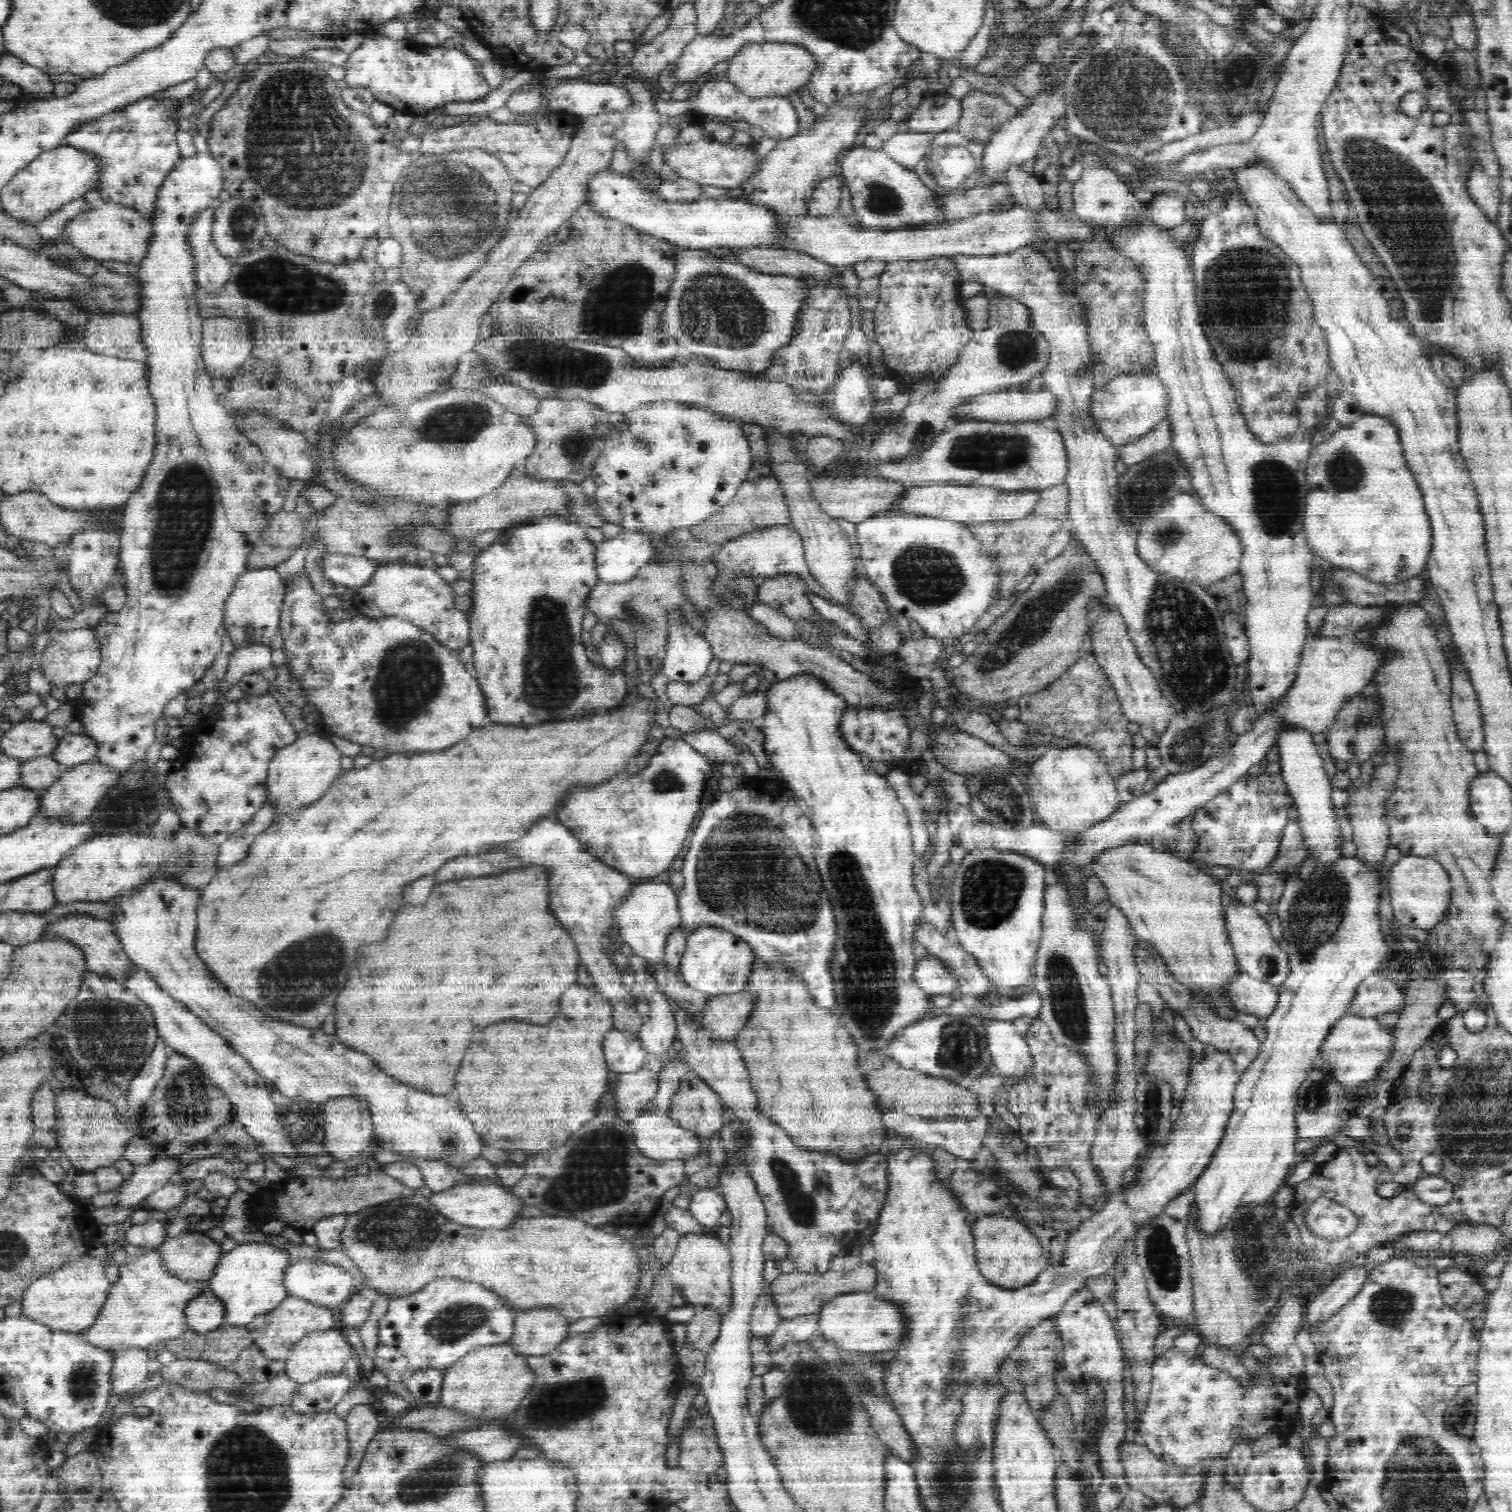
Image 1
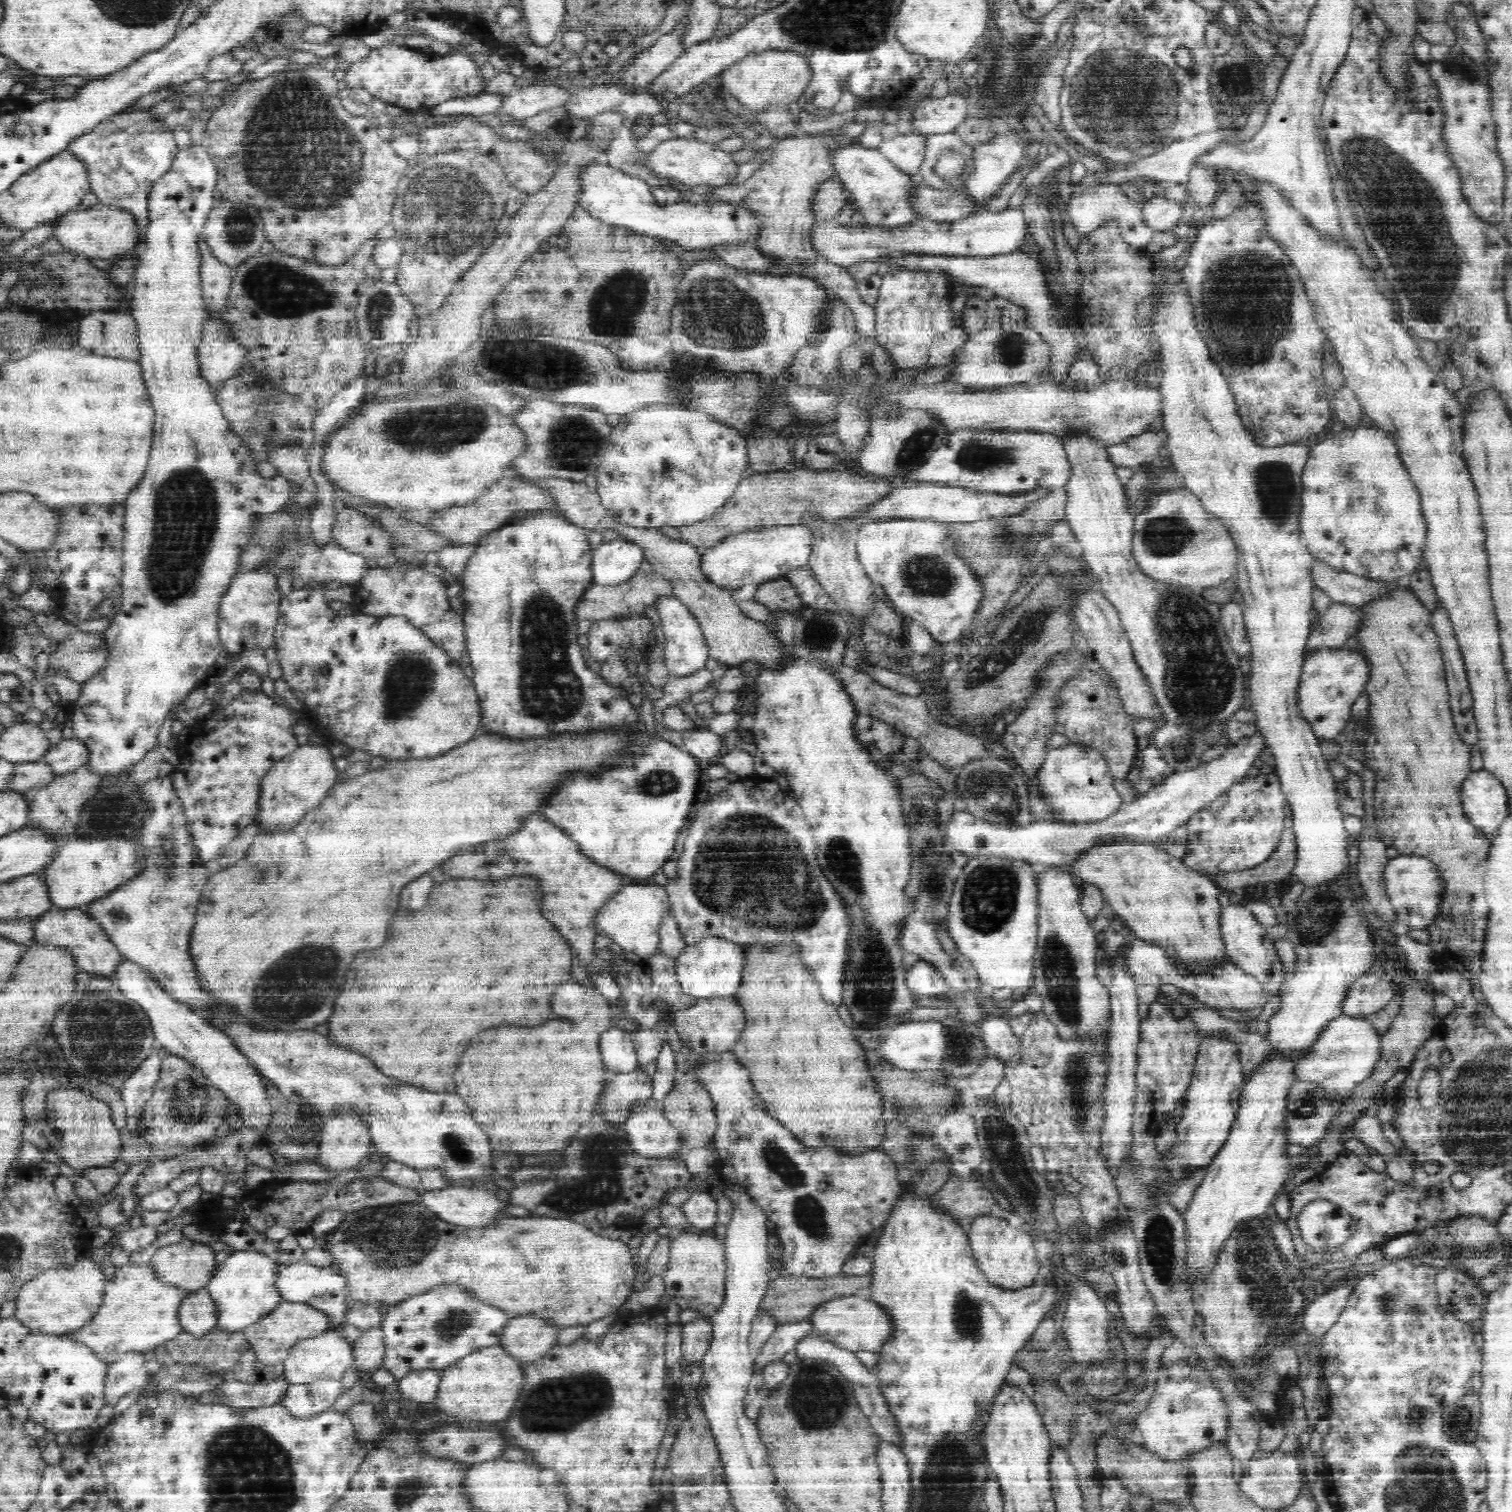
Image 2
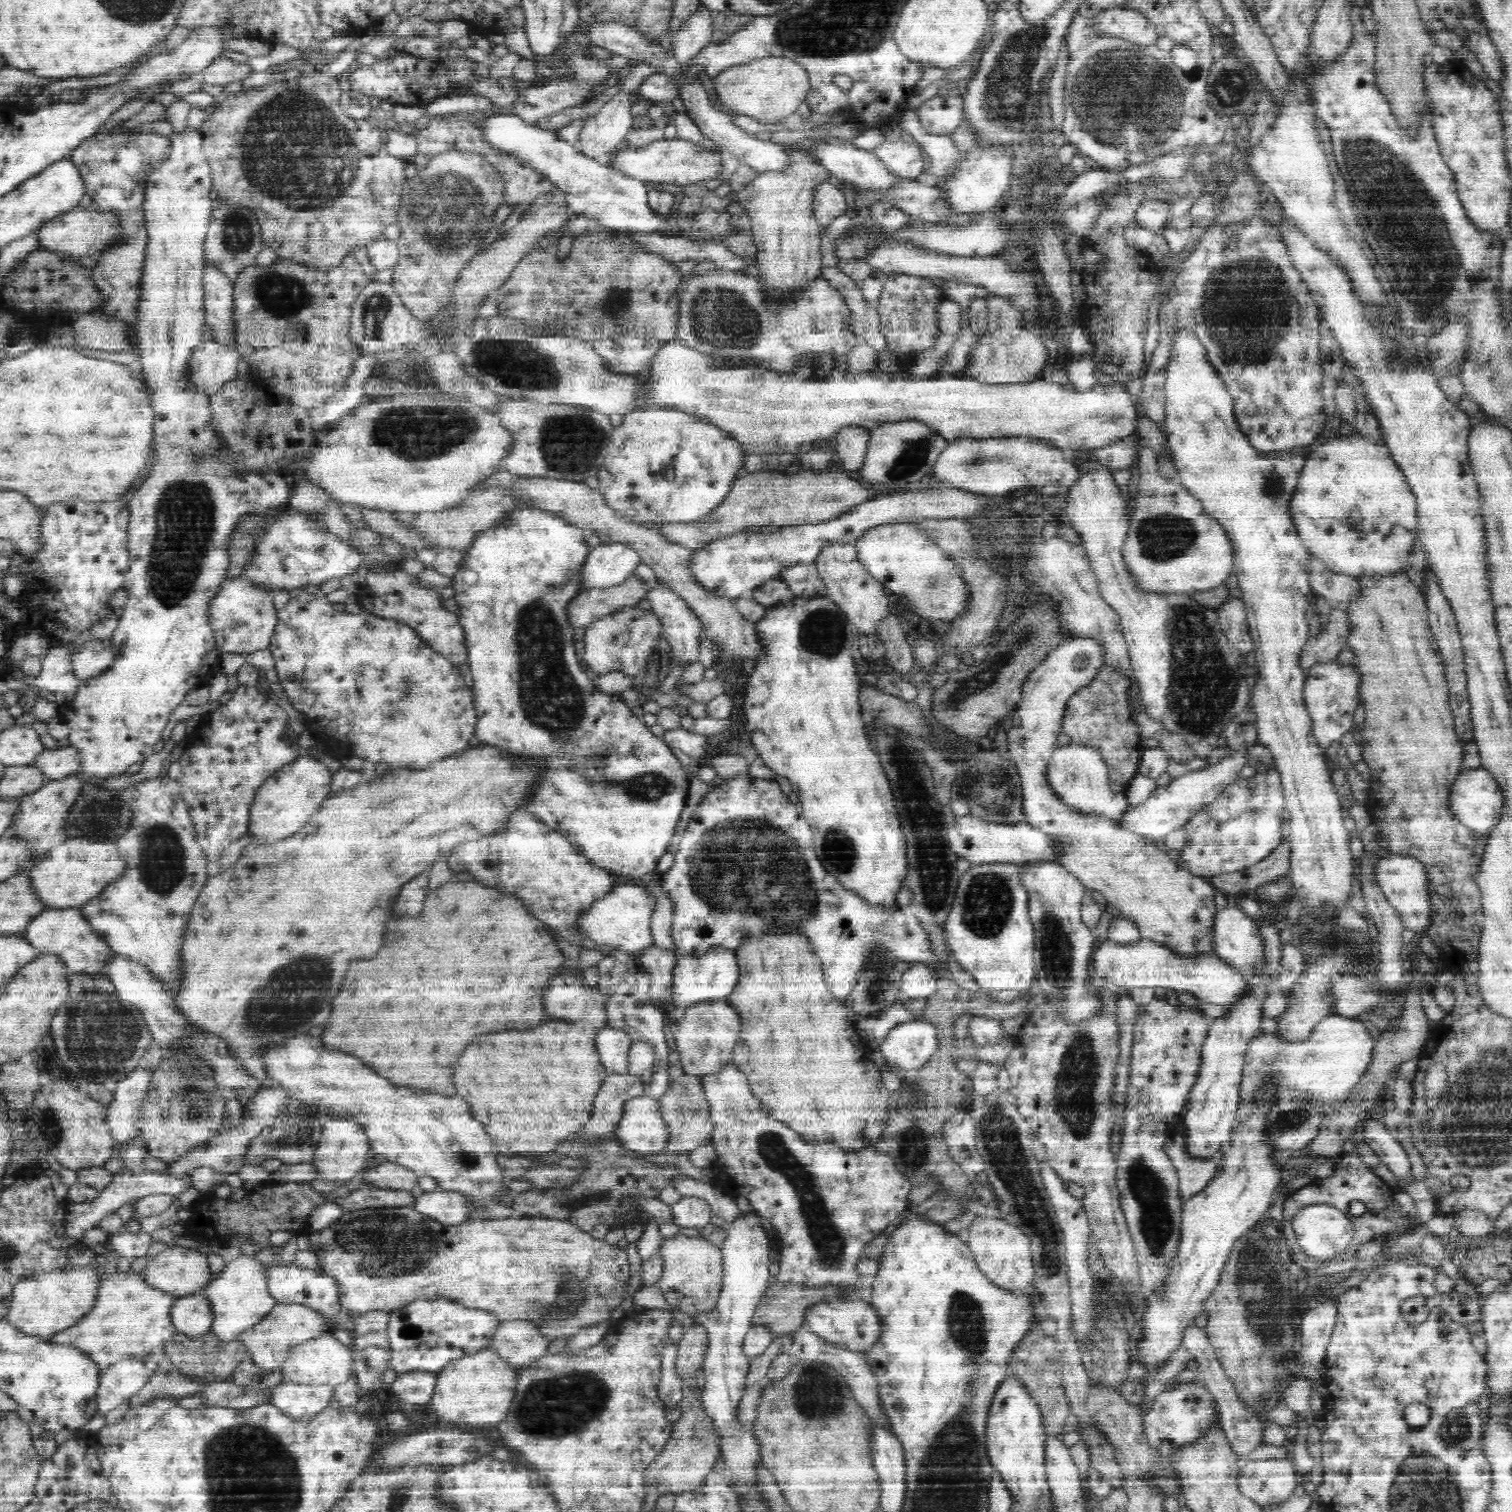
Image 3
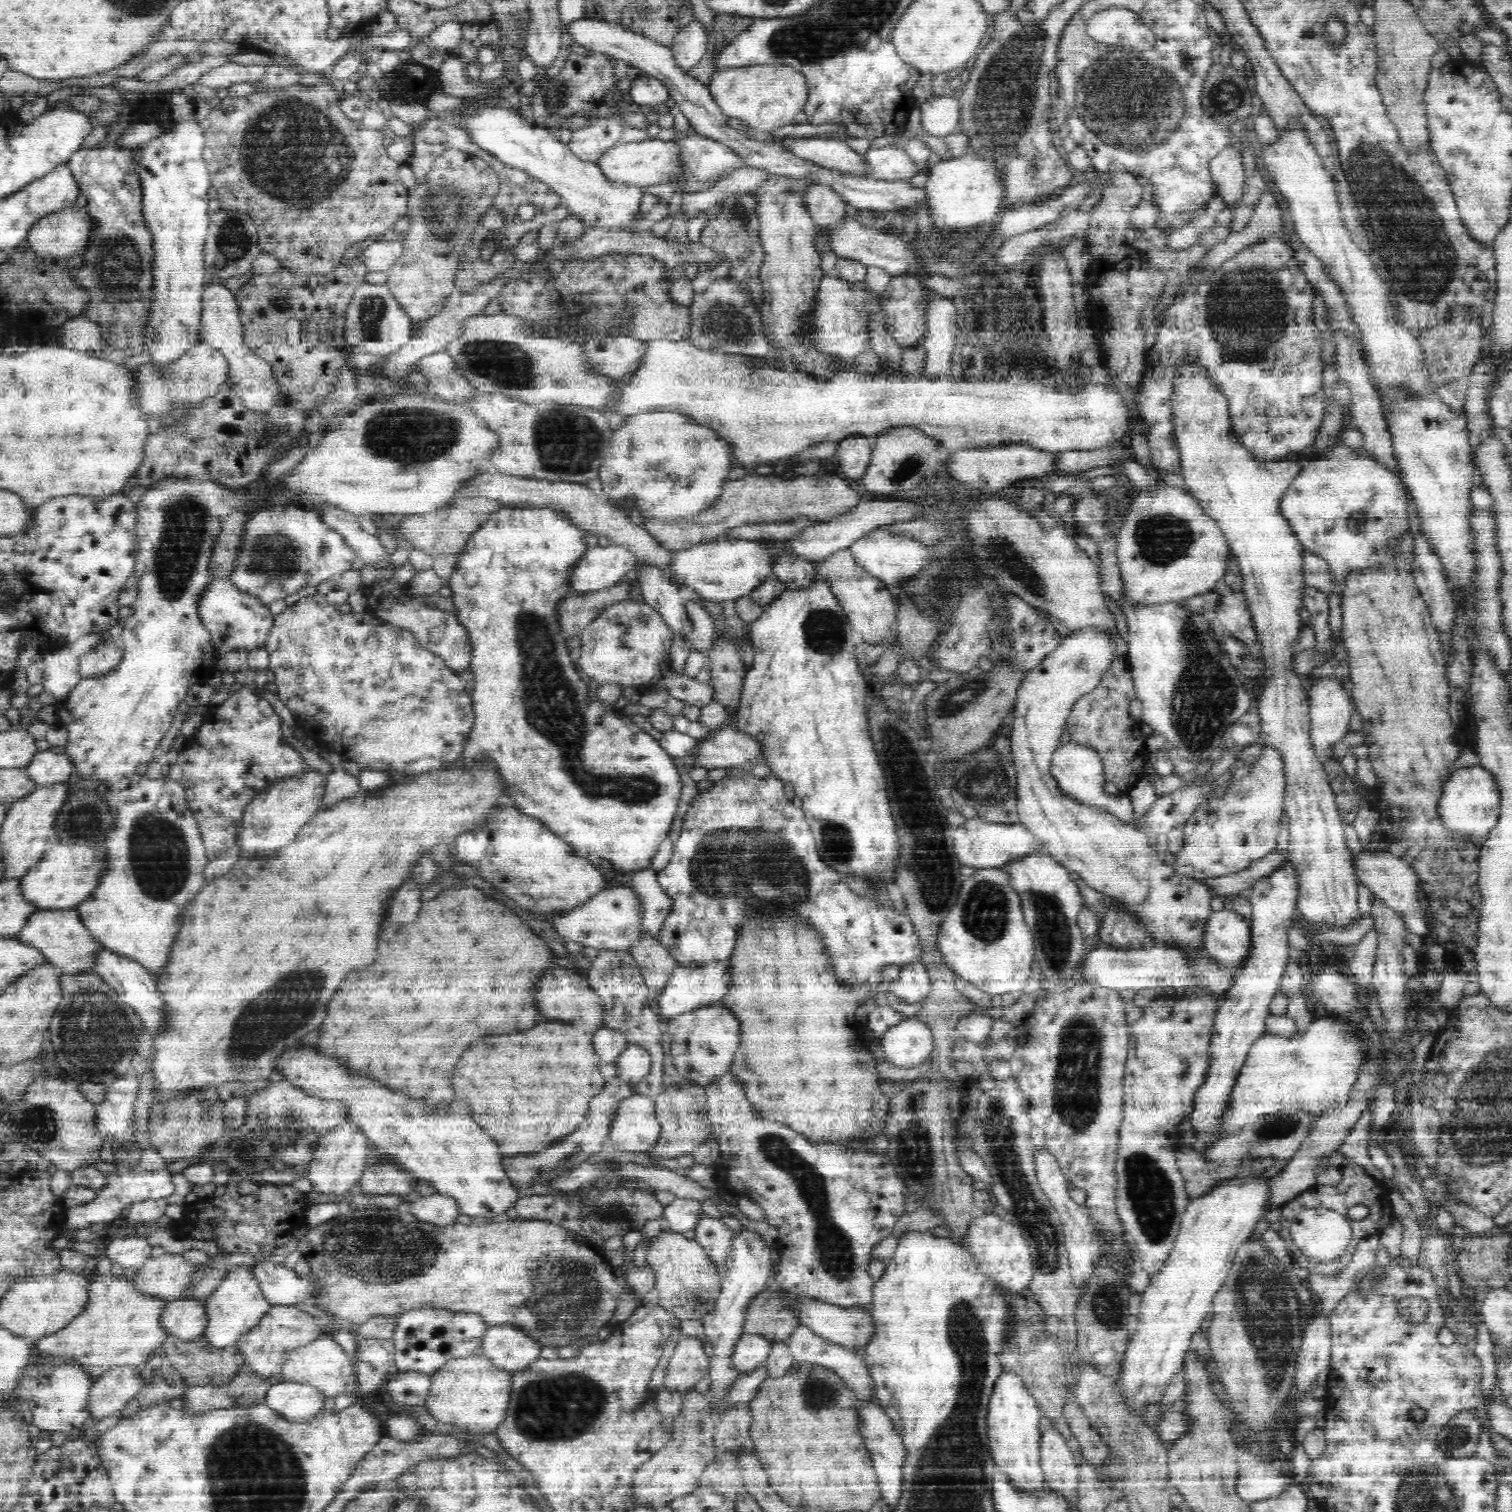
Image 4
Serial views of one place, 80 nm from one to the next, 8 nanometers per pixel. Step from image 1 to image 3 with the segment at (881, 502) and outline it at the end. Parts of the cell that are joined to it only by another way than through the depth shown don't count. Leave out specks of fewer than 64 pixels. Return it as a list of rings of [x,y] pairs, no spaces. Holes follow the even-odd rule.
[[[793,468],[783,471],[756,471],[734,482],[732,492],[712,514],[697,522],[662,525],[659,530],[668,540],[694,551],[708,548],[712,541],[746,532],[752,526],[784,527],[820,524],[840,518],[858,506],[884,495],[884,485],[856,480],[849,472],[821,472]]]

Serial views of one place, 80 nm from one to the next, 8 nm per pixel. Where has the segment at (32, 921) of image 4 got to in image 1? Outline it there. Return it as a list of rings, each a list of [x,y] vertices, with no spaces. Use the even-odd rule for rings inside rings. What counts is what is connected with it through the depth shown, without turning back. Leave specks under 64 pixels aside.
[[[74,915],[73,917],[68,917],[63,921],[50,925],[45,930],[45,934],[69,938],[74,944],[80,946],[88,960],[89,972],[100,973],[107,978],[116,979],[120,982],[126,982],[136,972],[136,963],[134,963],[134,960],[124,950],[121,938],[117,933],[115,924],[112,922],[93,919],[90,916]]]

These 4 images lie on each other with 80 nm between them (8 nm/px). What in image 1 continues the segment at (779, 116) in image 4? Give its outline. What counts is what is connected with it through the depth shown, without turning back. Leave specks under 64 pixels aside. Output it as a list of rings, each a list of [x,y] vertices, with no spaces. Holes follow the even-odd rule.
[[[750,42],[745,43],[737,54],[729,59],[728,81],[750,96],[781,94],[787,96],[811,80],[814,70],[818,69],[814,53],[802,43],[790,42]]]

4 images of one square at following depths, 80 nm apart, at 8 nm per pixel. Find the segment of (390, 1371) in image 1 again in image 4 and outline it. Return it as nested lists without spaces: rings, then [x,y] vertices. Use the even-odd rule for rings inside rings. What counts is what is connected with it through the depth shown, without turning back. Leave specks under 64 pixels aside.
[[[433,1303],[411,1307],[394,1317],[391,1340],[394,1343],[394,1364],[398,1372],[416,1371],[434,1374],[448,1362],[470,1356],[484,1345],[489,1332],[488,1318],[474,1311],[453,1310]]]

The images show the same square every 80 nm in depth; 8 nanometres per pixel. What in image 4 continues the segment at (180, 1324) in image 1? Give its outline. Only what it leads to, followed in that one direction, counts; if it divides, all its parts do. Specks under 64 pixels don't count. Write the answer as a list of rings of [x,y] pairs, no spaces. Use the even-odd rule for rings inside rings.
[[[97,1275],[90,1289],[89,1304],[65,1329],[57,1330],[37,1341],[41,1350],[49,1354],[73,1355],[92,1370],[98,1379],[113,1366],[134,1364],[144,1366],[154,1349],[170,1336],[164,1325],[164,1312],[169,1305],[166,1298],[148,1294],[125,1275]]]

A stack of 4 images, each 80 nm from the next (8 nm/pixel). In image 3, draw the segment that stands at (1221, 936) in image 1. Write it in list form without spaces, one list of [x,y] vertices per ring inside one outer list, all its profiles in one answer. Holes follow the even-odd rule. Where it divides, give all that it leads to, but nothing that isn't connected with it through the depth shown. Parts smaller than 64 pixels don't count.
[[[1081,637],[1078,639],[1068,639],[1063,642],[1062,645],[1057,646],[1048,656],[1046,656],[1045,660],[1042,661],[1040,666],[1037,666],[1030,676],[1028,680],[1025,682],[1023,695],[1021,701],[1017,704],[1015,710],[1012,712],[1013,714],[1013,724],[1010,730],[1007,732],[1008,738],[1008,755],[1012,759],[1012,762],[1017,766],[1019,776],[1021,778],[1022,788],[1023,788],[1023,798],[1025,800],[1025,822],[1030,823],[1032,826],[1037,826],[1054,836],[1063,836],[1065,838],[1063,842],[1067,842],[1063,844],[1063,848],[1065,848],[1065,853],[1061,858],[1061,864],[1064,865],[1074,876],[1085,886],[1086,890],[1097,890],[1100,891],[1104,898],[1106,898],[1107,902],[1114,908],[1114,913],[1116,915],[1126,917],[1130,920],[1130,923],[1138,929],[1138,934],[1142,939],[1148,939],[1149,941],[1155,942],[1156,944],[1162,945],[1166,947],[1166,949],[1170,950],[1170,952],[1176,955],[1182,955],[1183,957],[1202,957],[1206,955],[1216,955],[1217,956],[1217,946],[1215,945],[1215,918],[1217,915],[1216,903],[1214,902],[1214,898],[1216,898],[1216,893],[1218,892],[1217,888],[1211,883],[1210,879],[1204,876],[1198,876],[1196,874],[1192,874],[1189,870],[1186,870],[1184,867],[1179,865],[1179,861],[1175,861],[1168,857],[1168,853],[1165,851],[1159,850],[1156,847],[1155,842],[1151,842],[1149,840],[1144,840],[1142,837],[1139,837],[1136,834],[1132,834],[1128,831],[1124,831],[1124,829],[1118,827],[1112,819],[1106,818],[1096,818],[1096,817],[1082,817],[1074,811],[1070,811],[1068,807],[1064,807],[1062,803],[1058,802],[1056,799],[1056,795],[1050,791],[1050,787],[1046,785],[1045,773],[1046,766],[1048,766],[1049,758],[1052,754],[1052,751],[1056,748],[1056,738],[1058,735],[1062,733],[1062,714],[1064,714],[1064,704],[1066,704],[1066,700],[1070,698],[1070,694],[1076,690],[1076,688],[1080,688],[1082,684],[1086,684],[1088,682],[1088,678],[1096,671],[1101,664],[1102,658],[1102,649],[1100,649],[1100,645],[1098,643],[1094,643],[1092,640],[1084,640]]]

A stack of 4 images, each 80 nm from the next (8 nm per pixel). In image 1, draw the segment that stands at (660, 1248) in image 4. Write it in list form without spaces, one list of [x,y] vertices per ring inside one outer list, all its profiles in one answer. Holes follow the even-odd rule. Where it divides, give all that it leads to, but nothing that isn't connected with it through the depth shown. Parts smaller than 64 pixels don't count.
[[[684,1235],[678,1242],[673,1258],[669,1262],[673,1283],[683,1291],[687,1304],[697,1306],[711,1304],[722,1314],[731,1313],[734,1302],[733,1267],[734,1254],[729,1243],[706,1235]]]

